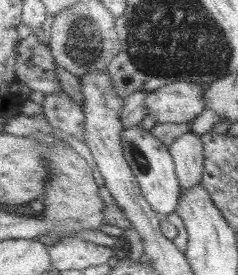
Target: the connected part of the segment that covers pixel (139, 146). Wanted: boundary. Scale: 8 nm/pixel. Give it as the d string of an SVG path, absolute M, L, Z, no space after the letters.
M141 125L123 129L123 146L125 155L146 201L157 211L161 218L176 212L181 196L181 184L178 182L177 167L168 148L157 139L151 131L144 130Z

